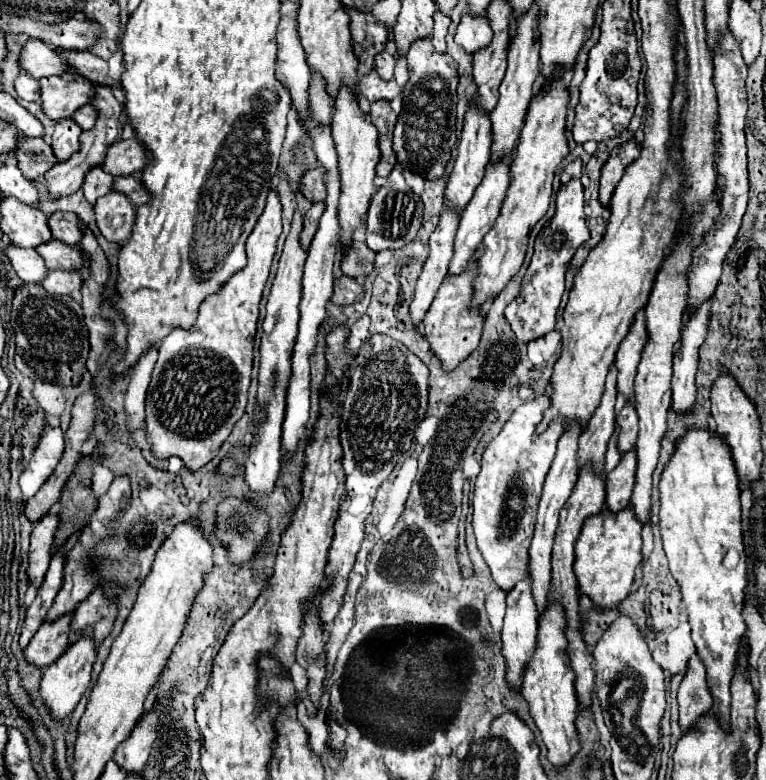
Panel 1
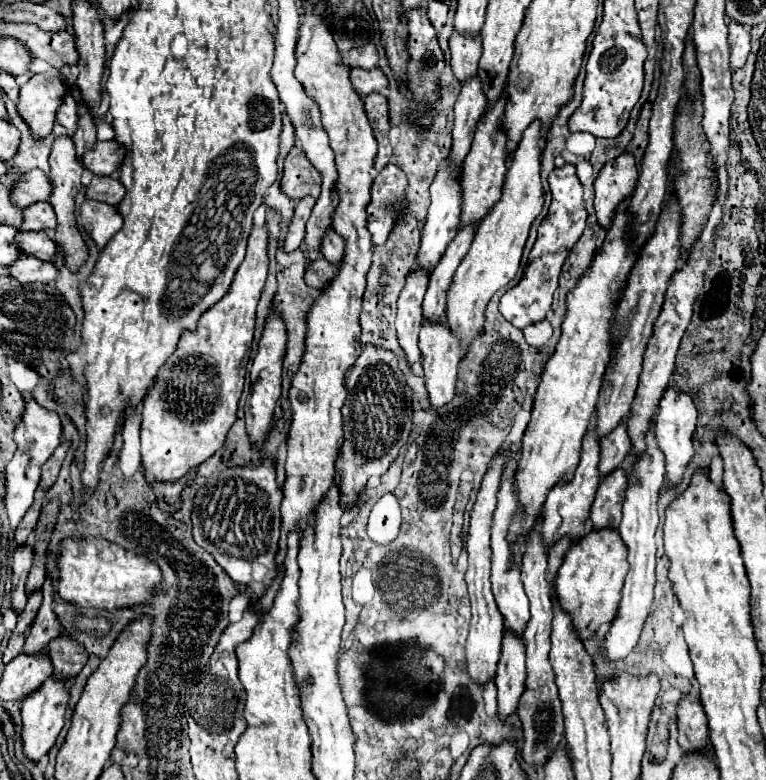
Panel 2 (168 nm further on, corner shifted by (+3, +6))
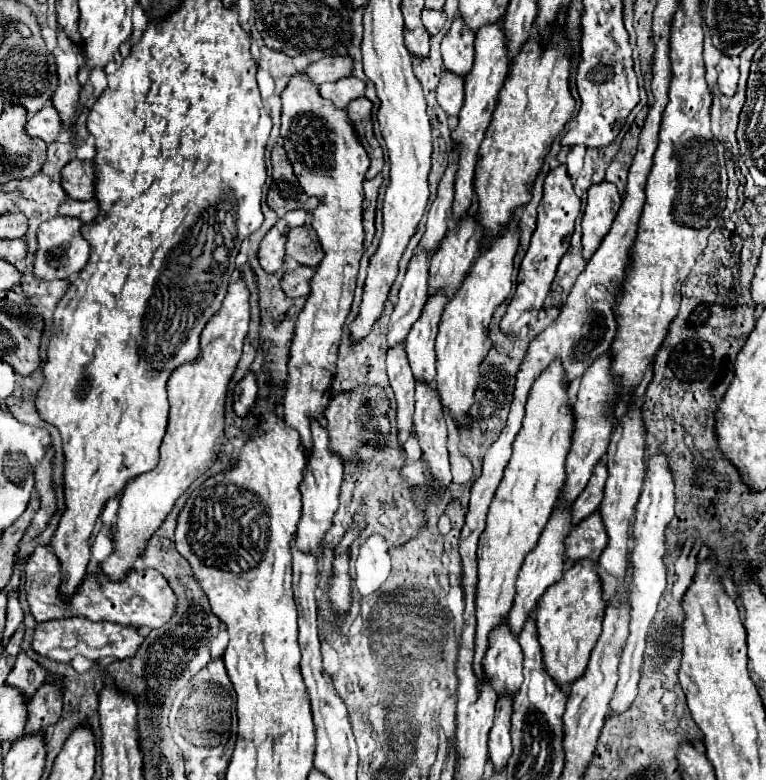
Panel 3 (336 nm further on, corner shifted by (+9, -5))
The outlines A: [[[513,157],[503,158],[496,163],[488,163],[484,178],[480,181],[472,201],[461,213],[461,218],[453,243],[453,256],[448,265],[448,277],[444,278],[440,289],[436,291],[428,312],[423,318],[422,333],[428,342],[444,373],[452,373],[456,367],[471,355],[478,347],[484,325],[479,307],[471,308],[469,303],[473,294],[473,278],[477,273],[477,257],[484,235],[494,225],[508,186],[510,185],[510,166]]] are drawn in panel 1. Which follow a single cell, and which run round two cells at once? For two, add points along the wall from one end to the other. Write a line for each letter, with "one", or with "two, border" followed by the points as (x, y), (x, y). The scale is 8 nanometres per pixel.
A: two, border (475, 255), (460, 273), (448, 276)

